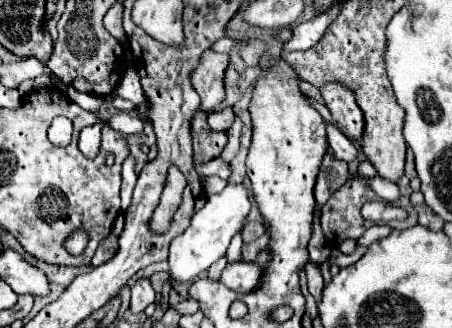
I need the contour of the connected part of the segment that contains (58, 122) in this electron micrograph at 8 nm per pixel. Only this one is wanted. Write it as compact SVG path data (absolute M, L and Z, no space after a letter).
M57 116L48 129L48 138L54 145L65 147L70 143L72 133L73 124L71 120L63 116Z

